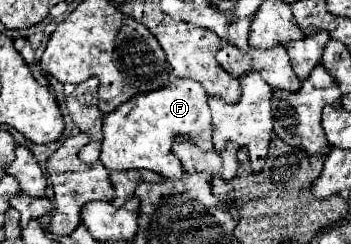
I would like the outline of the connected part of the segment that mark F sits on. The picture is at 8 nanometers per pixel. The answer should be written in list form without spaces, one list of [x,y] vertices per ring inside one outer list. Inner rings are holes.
[[[173,79],[159,91],[129,99],[103,119],[101,163],[109,171],[149,169],[167,179],[181,177],[183,167],[173,155],[175,137],[187,137],[203,151],[213,149],[213,127],[207,99],[209,95],[201,83],[193,79]]]

